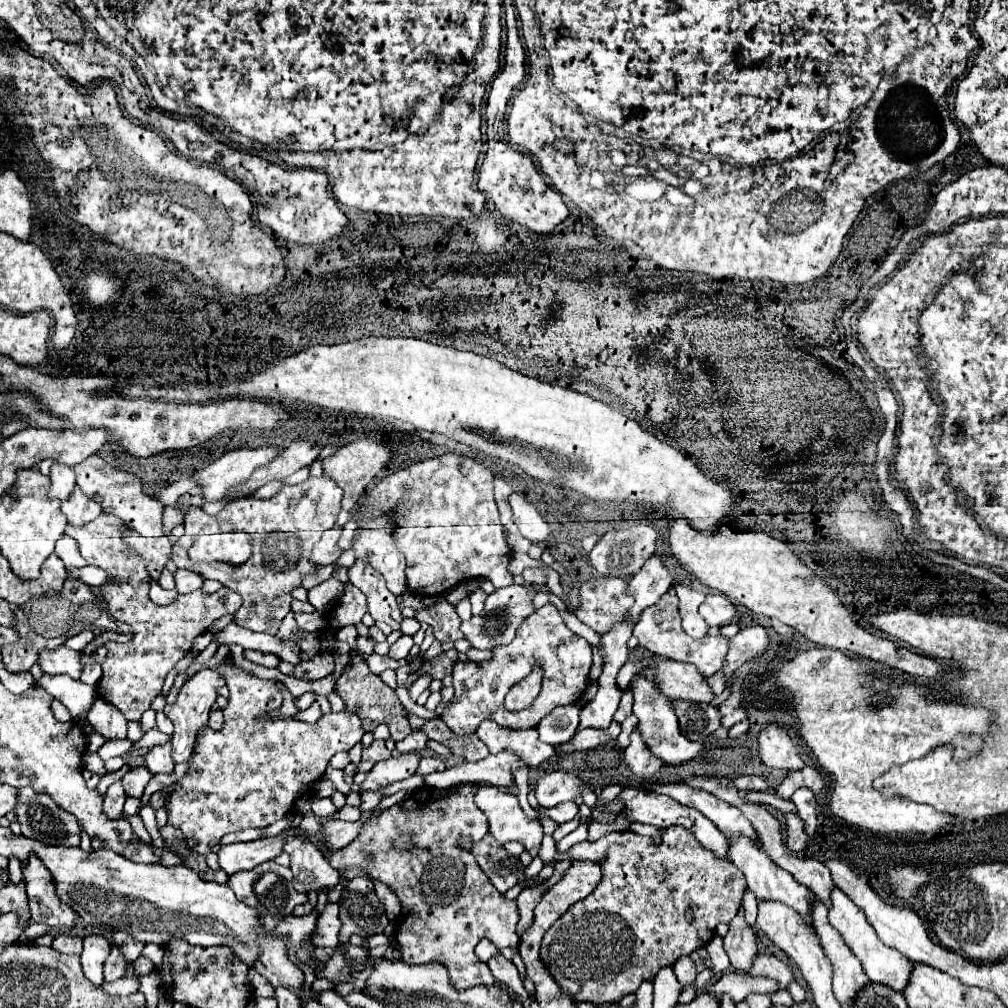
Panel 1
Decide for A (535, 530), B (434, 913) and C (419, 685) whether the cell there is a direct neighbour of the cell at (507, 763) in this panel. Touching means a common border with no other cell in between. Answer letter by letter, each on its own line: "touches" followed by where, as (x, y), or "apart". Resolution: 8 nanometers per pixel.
A: apart
B: touches (451, 787)
C: apart

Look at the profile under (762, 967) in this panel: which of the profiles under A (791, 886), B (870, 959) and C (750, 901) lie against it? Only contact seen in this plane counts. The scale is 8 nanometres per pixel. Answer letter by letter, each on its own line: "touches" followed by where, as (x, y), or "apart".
A: apart
B: apart
C: apart

